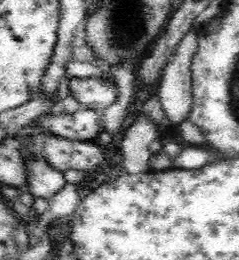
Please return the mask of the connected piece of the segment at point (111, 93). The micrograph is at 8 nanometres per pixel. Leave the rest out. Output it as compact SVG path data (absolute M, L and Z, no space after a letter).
M71 76L70 94L78 100L82 108L96 111L111 107L120 95L114 79L98 79L98 77L80 79Z

